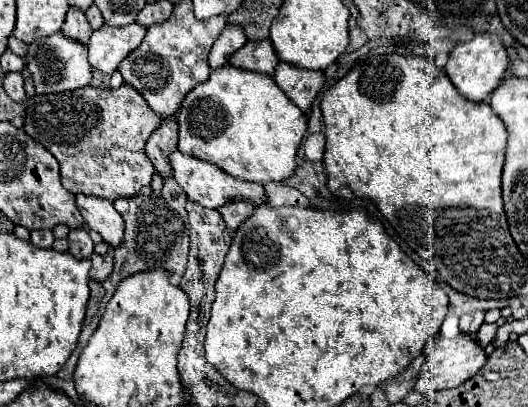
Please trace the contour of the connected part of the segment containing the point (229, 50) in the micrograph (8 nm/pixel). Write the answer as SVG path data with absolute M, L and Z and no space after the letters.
M226 26L222 30L222 34L218 36L218 40L212 46L210 52L210 68L222 68L228 64L228 58L246 44L246 36L244 36L244 28L242 26Z

